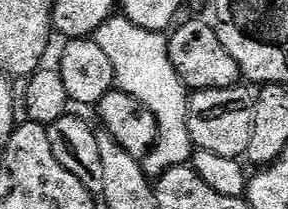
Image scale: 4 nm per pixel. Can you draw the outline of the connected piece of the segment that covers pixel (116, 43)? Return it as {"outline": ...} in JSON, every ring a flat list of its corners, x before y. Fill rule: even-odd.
{"outline":[[113,16,103,27,95,31,93,41,109,56,115,69,115,84,123,93,133,96,157,120,159,139,150,154,142,159,143,170,149,176,158,176,175,166,186,166,192,161,193,143,187,127,187,103,189,91,177,76,169,60,167,38,157,31,134,26,122,16]]}

